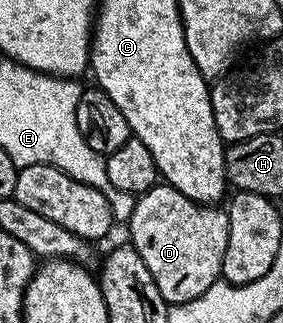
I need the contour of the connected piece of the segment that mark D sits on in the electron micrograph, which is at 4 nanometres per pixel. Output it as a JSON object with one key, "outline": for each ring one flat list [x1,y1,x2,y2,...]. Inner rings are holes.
{"outline":[[158,182,150,191,139,193,126,228,132,235,131,247,136,248,142,262,146,262,146,270,150,270,150,275,154,277,158,294,162,294,169,306,185,304,198,298,198,294,202,294,214,281,221,279,222,258,226,254,228,241,228,214,223,207,195,204,193,200,186,198,186,194,174,190,169,184]]}

